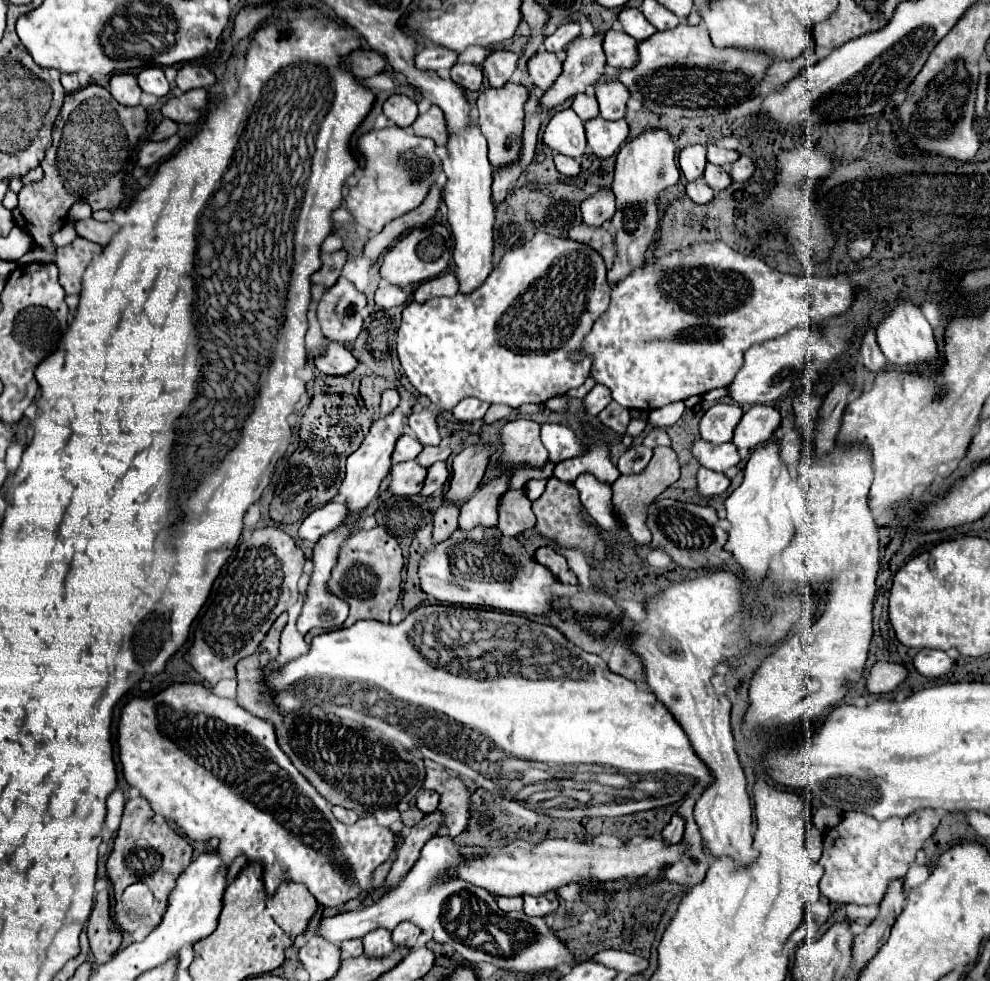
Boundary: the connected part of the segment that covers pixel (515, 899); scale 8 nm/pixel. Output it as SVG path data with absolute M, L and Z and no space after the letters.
M498 896L498 908L502 908L502 912L522 910L522 904L522 896Z

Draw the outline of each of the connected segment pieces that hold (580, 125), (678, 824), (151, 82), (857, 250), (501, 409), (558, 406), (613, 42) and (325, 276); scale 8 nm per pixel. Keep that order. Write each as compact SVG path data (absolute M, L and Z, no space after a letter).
M572 108L556 112L544 130L544 144L558 154L580 158L586 150L584 122L578 120Z
M674 814L674 816L672 816L672 820L668 822L668 826L664 828L662 836L664 836L664 840L666 840L668 844L674 844L674 842L678 842L678 840L684 836L684 818Z
M148 66L138 74L138 84L144 92L154 94L154 96L166 96L170 90L170 84L162 72L160 66Z
M854 238L854 240L848 244L850 256L852 256L852 258L862 258L862 256L866 256L866 254L872 250L872 246L874 246L874 242L872 242L870 238Z
M492 404L482 420L484 420L484 424L492 424L492 422L498 422L498 420L502 420L502 418L508 418L510 414L512 414L512 408L510 408L510 406Z
M558 396L558 398L552 398L546 402L546 408L550 408L552 412L556 414L564 414L566 408L568 408L568 396Z
M608 30L604 34L604 54L606 64L612 68L630 68L636 60L638 42L622 30Z
M336 250L332 254L322 254L320 256L322 260L322 266L318 272L312 274L312 284L322 284L326 288L332 288L334 282L338 280L340 272L342 272L342 266L346 262L346 250Z

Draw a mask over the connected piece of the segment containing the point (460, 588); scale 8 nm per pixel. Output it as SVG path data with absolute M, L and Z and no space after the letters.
M478 526L466 534L456 530L448 540L436 544L424 554L418 576L420 576L420 588L426 594L454 606L494 608L494 610L504 610L504 612L510 610L510 612L520 612L520 614L548 614L552 610L552 596L544 594L542 588L556 582L554 576L548 572L548 568L544 568L532 556L528 556L524 546L516 538L500 536L496 528Z

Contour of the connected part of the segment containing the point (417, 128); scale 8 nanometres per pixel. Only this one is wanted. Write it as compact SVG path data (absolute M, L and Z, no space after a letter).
M432 106L426 114L420 114L414 120L412 128L414 128L414 134L424 136L424 138L432 138L436 142L436 146L444 146L450 138L444 112L438 106Z

